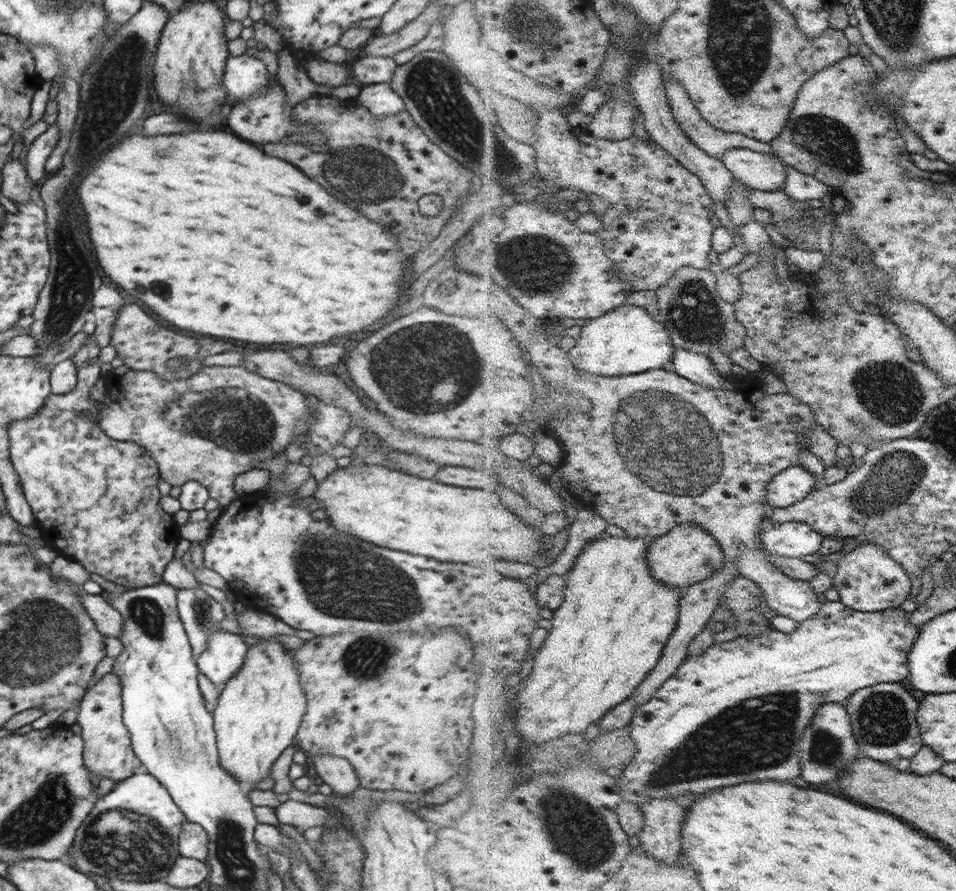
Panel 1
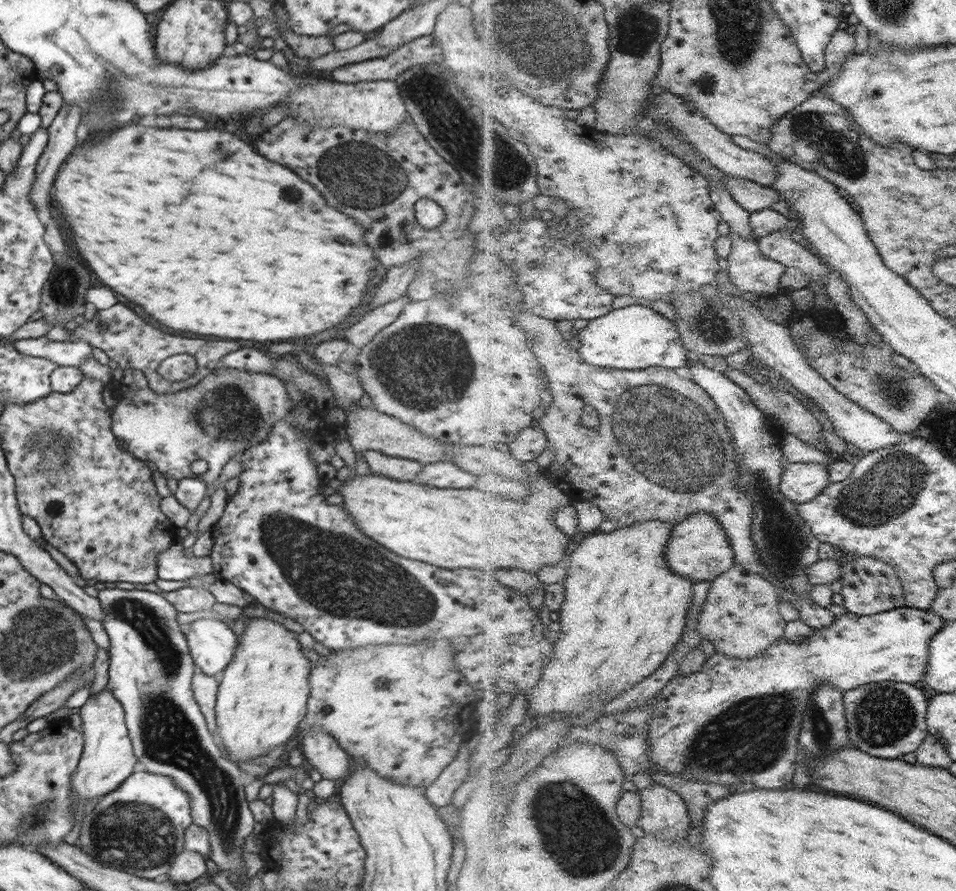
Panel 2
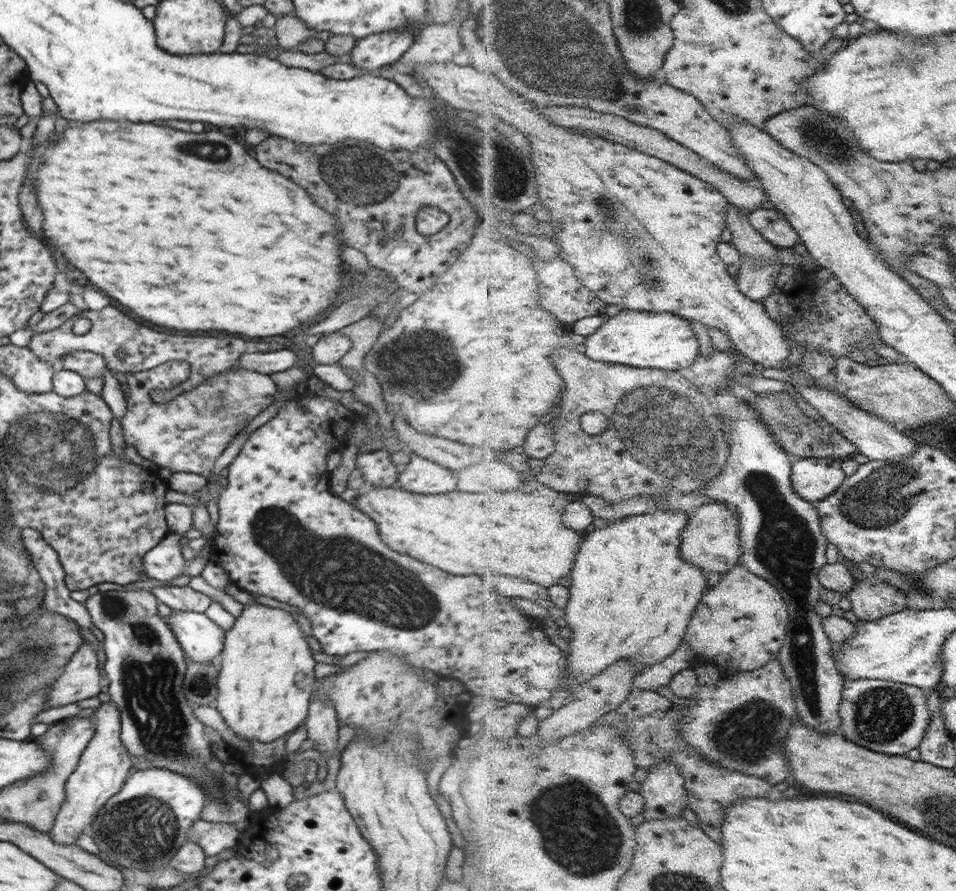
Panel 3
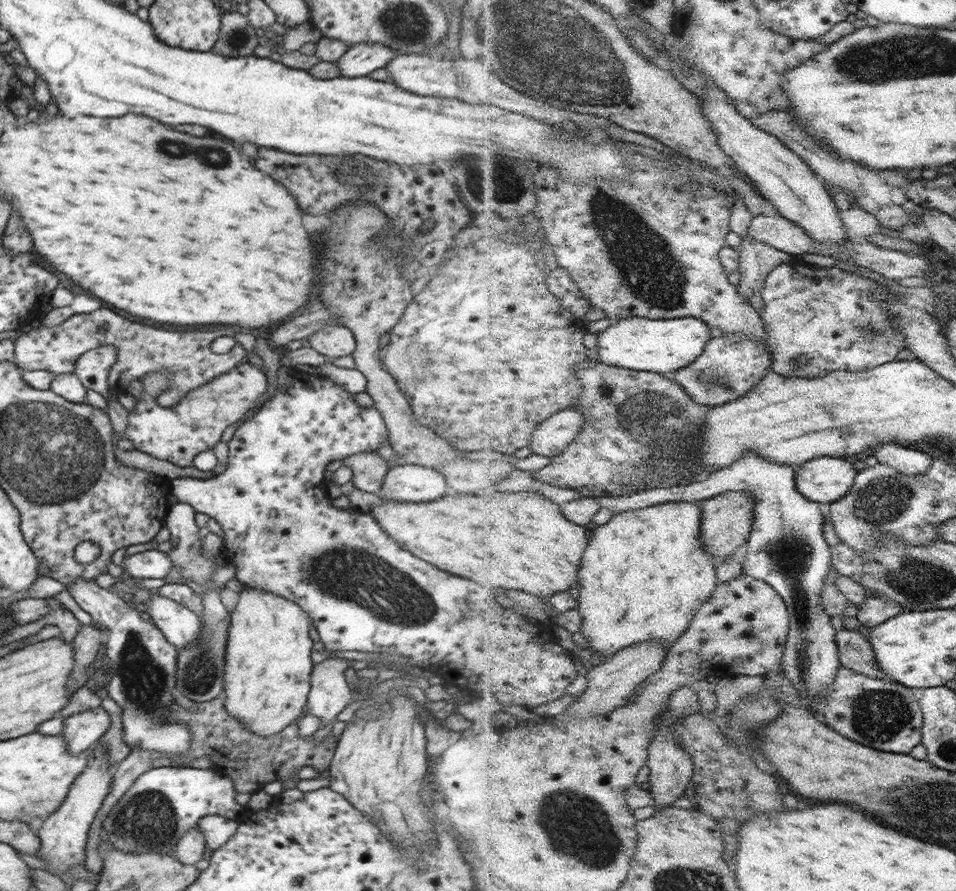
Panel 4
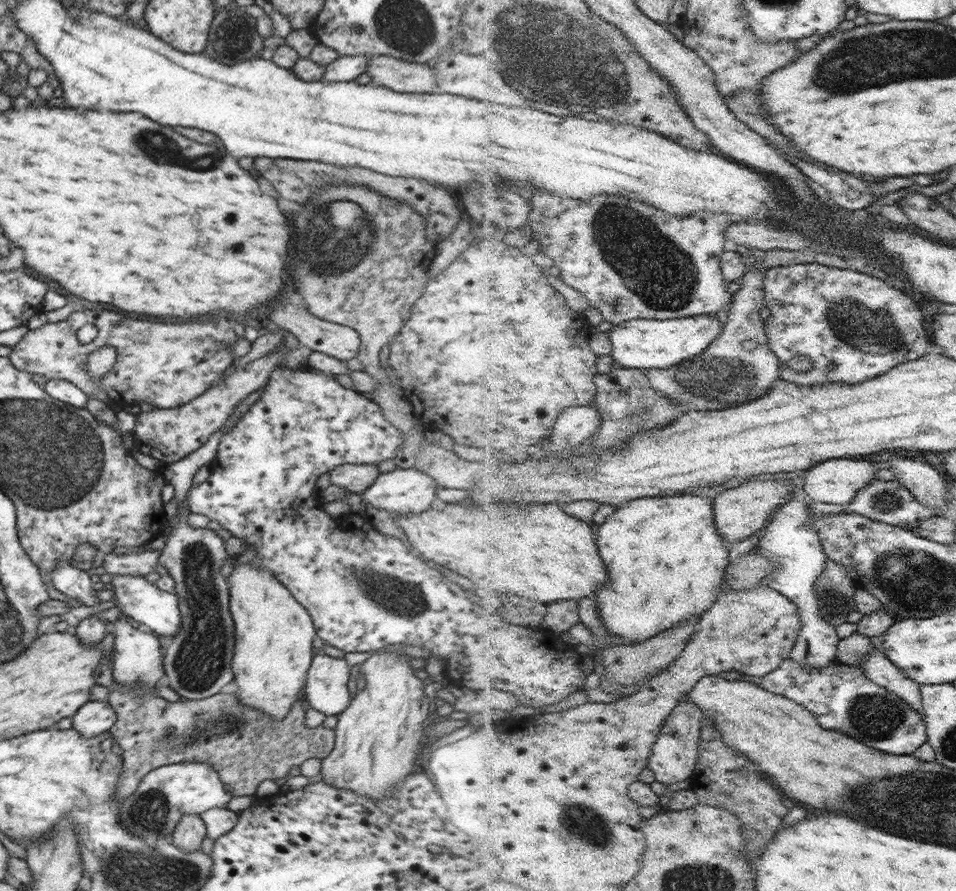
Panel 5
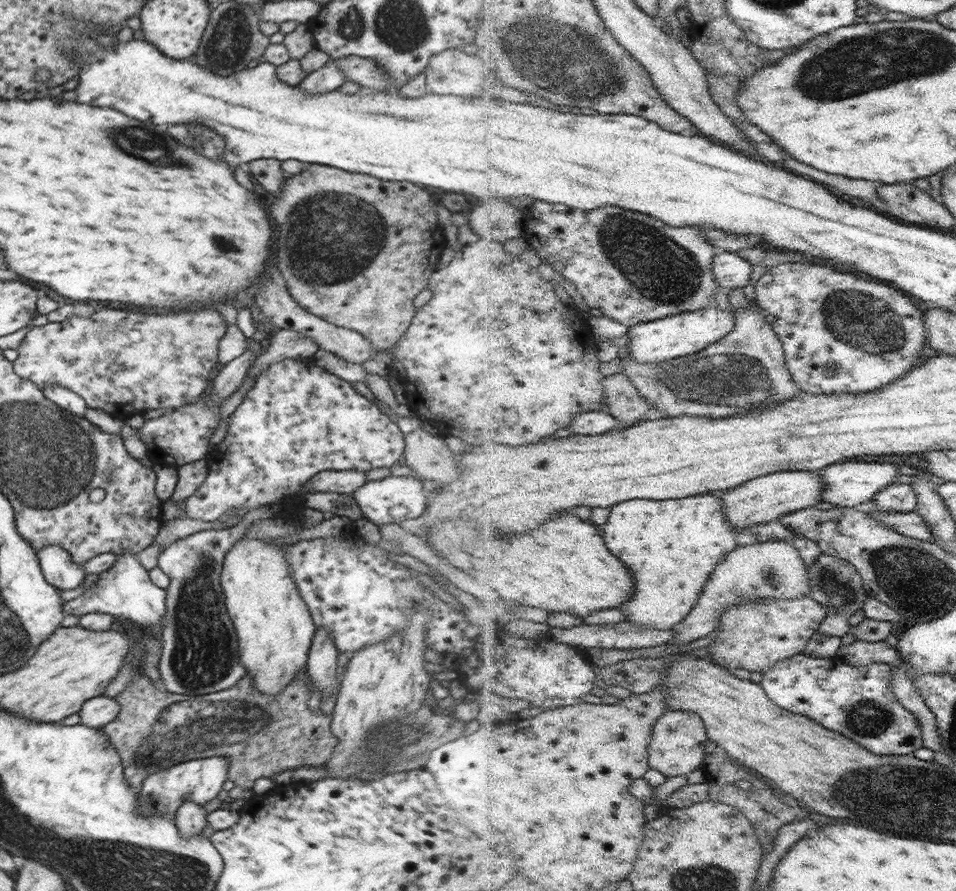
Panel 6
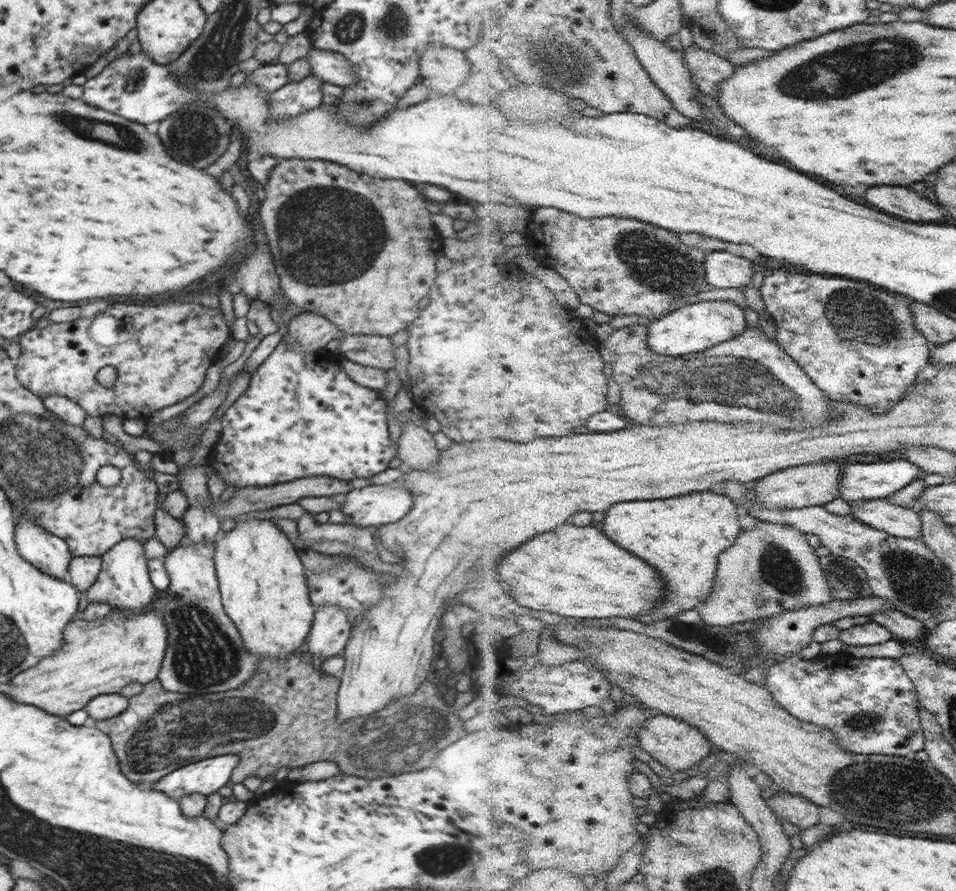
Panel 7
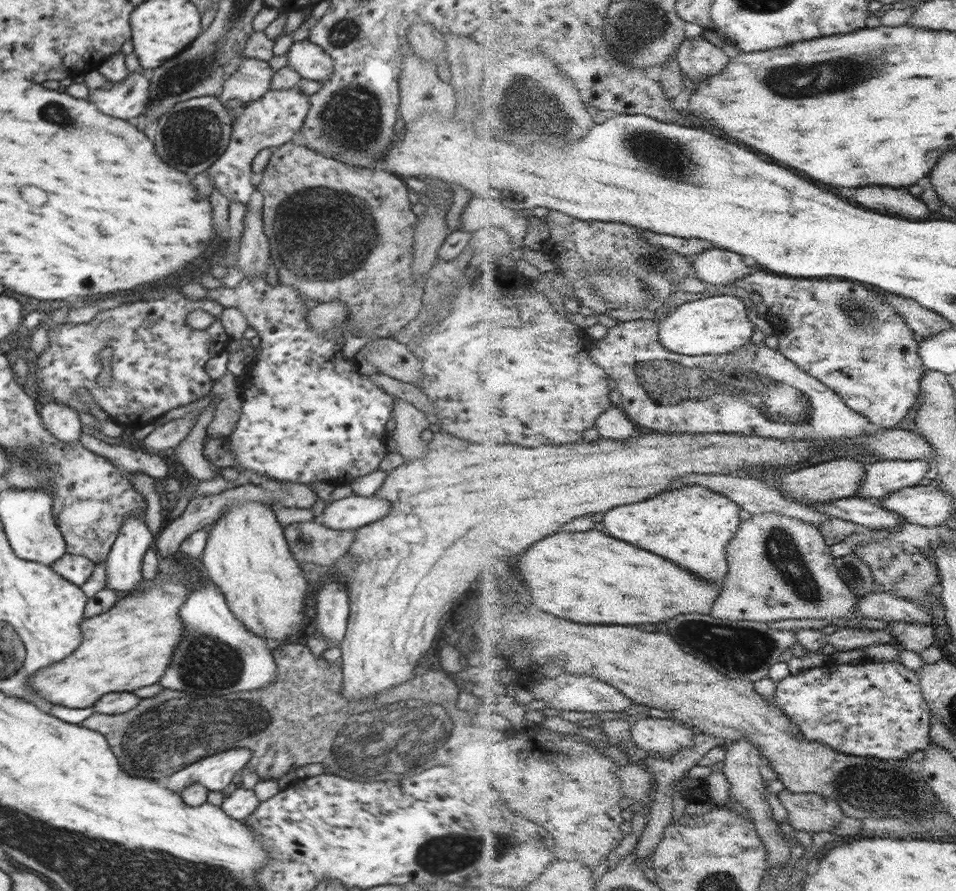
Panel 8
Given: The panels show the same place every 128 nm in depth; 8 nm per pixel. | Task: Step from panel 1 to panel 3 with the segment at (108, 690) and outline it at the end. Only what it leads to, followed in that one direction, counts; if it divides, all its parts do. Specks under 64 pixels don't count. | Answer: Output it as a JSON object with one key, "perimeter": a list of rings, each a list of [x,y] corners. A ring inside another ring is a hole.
{"perimeter":[[[109,701],[101,703],[92,713],[95,733],[88,746],[83,750],[74,772],[70,774],[65,785],[65,800],[54,819],[49,836],[58,845],[76,845],[83,831],[90,831],[94,816],[100,811],[114,794],[118,794],[128,779],[130,754],[122,744],[120,711]]]}

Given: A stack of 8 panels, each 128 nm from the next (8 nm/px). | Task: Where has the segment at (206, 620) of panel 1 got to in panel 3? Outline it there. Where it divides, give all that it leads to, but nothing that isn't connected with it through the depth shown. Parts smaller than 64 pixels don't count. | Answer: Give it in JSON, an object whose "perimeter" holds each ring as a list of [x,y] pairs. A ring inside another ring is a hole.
{"perimeter":[[[157,586],[149,590],[162,604],[172,610],[186,612],[202,612],[211,604],[211,599],[206,594],[185,586]]]}

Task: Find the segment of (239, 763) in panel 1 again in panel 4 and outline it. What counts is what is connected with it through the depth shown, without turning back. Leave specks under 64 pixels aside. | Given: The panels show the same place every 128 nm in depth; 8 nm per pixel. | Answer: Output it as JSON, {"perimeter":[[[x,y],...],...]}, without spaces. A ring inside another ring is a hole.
{"perimeter":[[[247,586],[239,592],[238,603],[236,608],[230,614],[231,625],[228,629],[227,647],[225,654],[225,673],[223,676],[224,686],[223,692],[225,694],[224,706],[226,710],[236,717],[249,731],[260,735],[261,737],[272,737],[284,730],[289,724],[292,724],[298,718],[302,718],[306,711],[307,696],[311,687],[310,677],[314,666],[310,654],[312,654],[312,639],[310,639],[310,620],[308,613],[295,602],[283,596],[265,591],[264,589],[257,589],[256,587]]]}

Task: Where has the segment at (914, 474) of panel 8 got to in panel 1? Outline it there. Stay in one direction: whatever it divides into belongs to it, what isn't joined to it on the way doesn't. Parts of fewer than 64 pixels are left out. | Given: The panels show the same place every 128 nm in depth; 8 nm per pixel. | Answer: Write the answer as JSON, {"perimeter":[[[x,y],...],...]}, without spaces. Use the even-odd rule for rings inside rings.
{"perimeter":[[[793,466],[778,476],[770,483],[767,504],[770,508],[788,508],[802,502],[809,497],[818,487],[820,482],[816,476],[804,468]]]}

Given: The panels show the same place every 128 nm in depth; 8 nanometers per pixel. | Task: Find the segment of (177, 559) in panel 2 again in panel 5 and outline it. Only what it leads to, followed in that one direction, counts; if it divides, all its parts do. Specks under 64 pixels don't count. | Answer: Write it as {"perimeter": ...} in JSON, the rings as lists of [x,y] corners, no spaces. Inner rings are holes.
{"perimeter":[[[140,550],[139,553],[114,554],[104,557],[103,568],[106,573],[116,576],[142,576],[146,577],[155,572],[155,566],[159,564],[161,550]]]}

